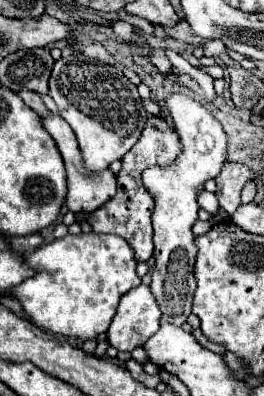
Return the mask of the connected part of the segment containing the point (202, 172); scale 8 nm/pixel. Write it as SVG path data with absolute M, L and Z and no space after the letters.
M171 92L165 98L165 108L173 120L173 128L181 138L183 150L177 156L175 164L167 168L147 168L143 172L143 186L155 200L153 210L153 242L155 242L155 268L151 292L157 298L157 304L163 312L161 324L181 326L191 314L191 298L195 292L193 264L195 264L195 236L191 226L197 222L197 196L203 190L203 184L215 178L225 162L227 134L223 126L213 118L213 114L189 94Z

